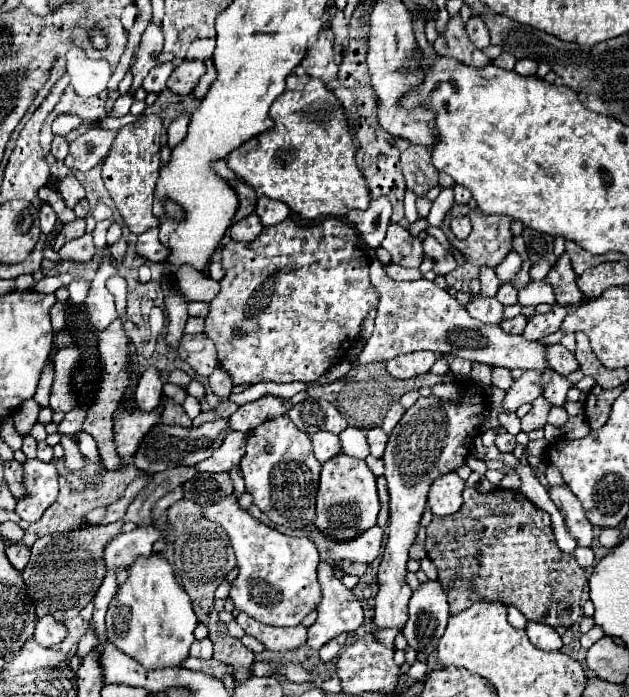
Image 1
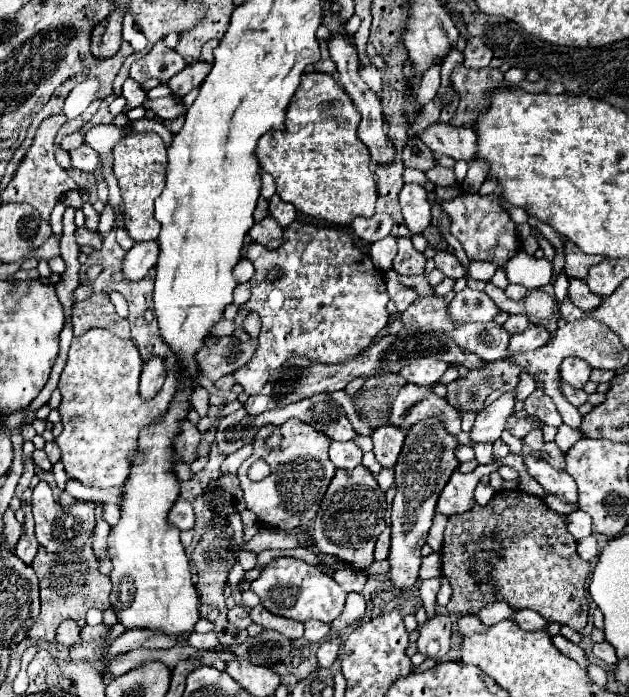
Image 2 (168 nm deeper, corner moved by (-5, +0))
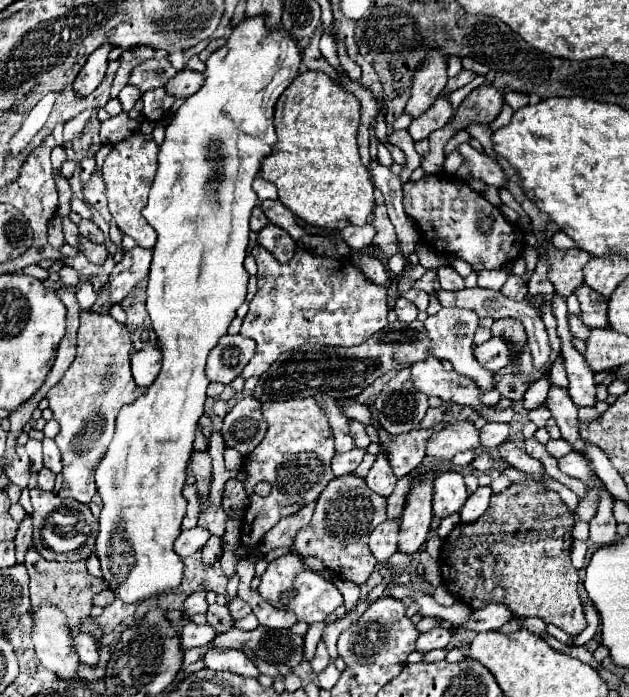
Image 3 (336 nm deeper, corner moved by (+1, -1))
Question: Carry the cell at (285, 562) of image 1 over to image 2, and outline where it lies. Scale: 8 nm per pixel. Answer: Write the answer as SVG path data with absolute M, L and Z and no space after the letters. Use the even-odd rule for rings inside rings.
M277 558L267 564L261 576L251 582L251 590L261 598L261 604L269 612L299 622L315 618L331 624L341 614L347 600L347 592L331 576L325 576L319 568L297 558Z

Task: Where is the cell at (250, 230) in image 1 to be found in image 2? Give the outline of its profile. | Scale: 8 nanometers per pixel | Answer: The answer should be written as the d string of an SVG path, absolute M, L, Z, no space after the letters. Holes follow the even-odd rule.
M271 216L263 218L261 222L257 222L249 230L249 236L251 236L253 242L259 242L269 250L277 250L283 244L283 228Z

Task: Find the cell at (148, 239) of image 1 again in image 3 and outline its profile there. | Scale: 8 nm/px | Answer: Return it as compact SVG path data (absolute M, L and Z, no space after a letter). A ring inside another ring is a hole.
M133 247L125 251L123 259L113 267L109 275L109 291L111 291L111 305L119 303L123 297L131 293L131 289L149 273L151 265L151 249Z

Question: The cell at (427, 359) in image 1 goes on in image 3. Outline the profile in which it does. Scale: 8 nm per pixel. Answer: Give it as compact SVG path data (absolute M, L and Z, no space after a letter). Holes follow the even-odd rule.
M435 357L425 359L421 363L413 363L411 381L421 393L441 397L443 401L471 405L475 411L481 411L481 415L487 417L489 421L505 421L505 423L513 421L513 409L495 411L483 405L479 401L479 391L475 389L475 381L455 371L445 371L441 361Z

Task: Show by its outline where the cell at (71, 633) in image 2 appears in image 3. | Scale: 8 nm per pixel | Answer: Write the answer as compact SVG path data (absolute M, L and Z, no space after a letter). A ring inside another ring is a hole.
M73 633L73 647L77 649L77 655L81 659L81 663L87 665L97 665L99 661L99 647L95 643L95 639L89 633Z

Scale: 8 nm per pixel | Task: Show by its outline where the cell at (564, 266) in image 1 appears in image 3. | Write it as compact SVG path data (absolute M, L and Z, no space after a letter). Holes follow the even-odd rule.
M581 285L575 291L579 303L581 303L581 319L589 327L609 327L607 325L607 299L603 295L597 295L591 291L591 287Z

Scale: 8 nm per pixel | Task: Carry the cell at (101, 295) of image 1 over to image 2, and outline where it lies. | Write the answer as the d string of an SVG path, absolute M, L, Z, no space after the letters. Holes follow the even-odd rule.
M93 328L71 342L69 358L59 380L59 414L65 430L55 438L69 478L93 488L123 486L127 480L127 470L131 468L127 458L135 452L139 430L167 412L179 386L179 368L173 366L159 394L151 400L143 400L139 396L143 364L135 340L123 340L103 328Z

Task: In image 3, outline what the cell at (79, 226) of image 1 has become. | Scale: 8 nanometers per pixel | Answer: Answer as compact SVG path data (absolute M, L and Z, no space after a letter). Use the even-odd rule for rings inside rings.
M79 235L79 251L91 261L91 263L97 263L101 265L107 257L109 257L109 251L105 245L95 245L91 243L89 239L85 239L83 235Z

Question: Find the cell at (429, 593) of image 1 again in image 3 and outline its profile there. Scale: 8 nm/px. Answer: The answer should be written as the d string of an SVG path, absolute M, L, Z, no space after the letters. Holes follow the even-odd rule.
M441 625L433 627L431 631L419 635L419 639L415 643L415 651L427 653L427 651L433 651L433 649L445 649L449 639L451 639L451 629L449 627L441 627Z

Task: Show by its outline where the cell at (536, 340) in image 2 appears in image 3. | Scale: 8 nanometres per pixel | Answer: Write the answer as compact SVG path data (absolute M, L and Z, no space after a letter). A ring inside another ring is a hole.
M491 337L475 349L475 359L489 371L499 371L501 367L509 365L515 359L515 355L517 349L501 337Z

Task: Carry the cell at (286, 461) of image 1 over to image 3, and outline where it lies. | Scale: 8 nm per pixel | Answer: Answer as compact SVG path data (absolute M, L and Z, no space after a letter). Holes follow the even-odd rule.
M313 397L307 399L287 399L287 401L267 401L261 405L263 419L267 421L265 439L245 457L245 491L249 497L249 507L241 525L241 543L255 551L261 537L273 529L283 517L295 515L301 507L319 499L321 491L333 479L331 457L335 455L333 437L329 433L329 423L321 407ZM259 481L271 485L271 495L267 499L253 493Z

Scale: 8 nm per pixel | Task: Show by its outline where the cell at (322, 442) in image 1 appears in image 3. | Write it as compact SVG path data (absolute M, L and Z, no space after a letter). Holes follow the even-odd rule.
M355 447L353 451L347 451L347 453L335 453L335 457L331 459L333 475L341 477L341 475L347 475L347 473L355 473L363 455L365 455L365 451L359 449L359 447Z

